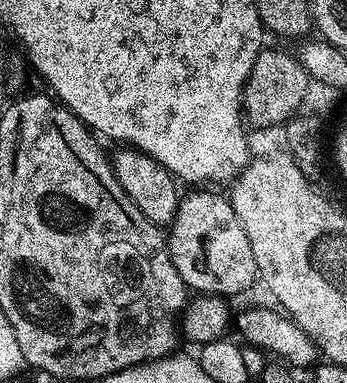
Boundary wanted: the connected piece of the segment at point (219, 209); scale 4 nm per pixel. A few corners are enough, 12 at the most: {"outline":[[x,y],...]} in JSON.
{"outline":[[193,191],[167,233],[190,290],[258,284],[232,204]]}

